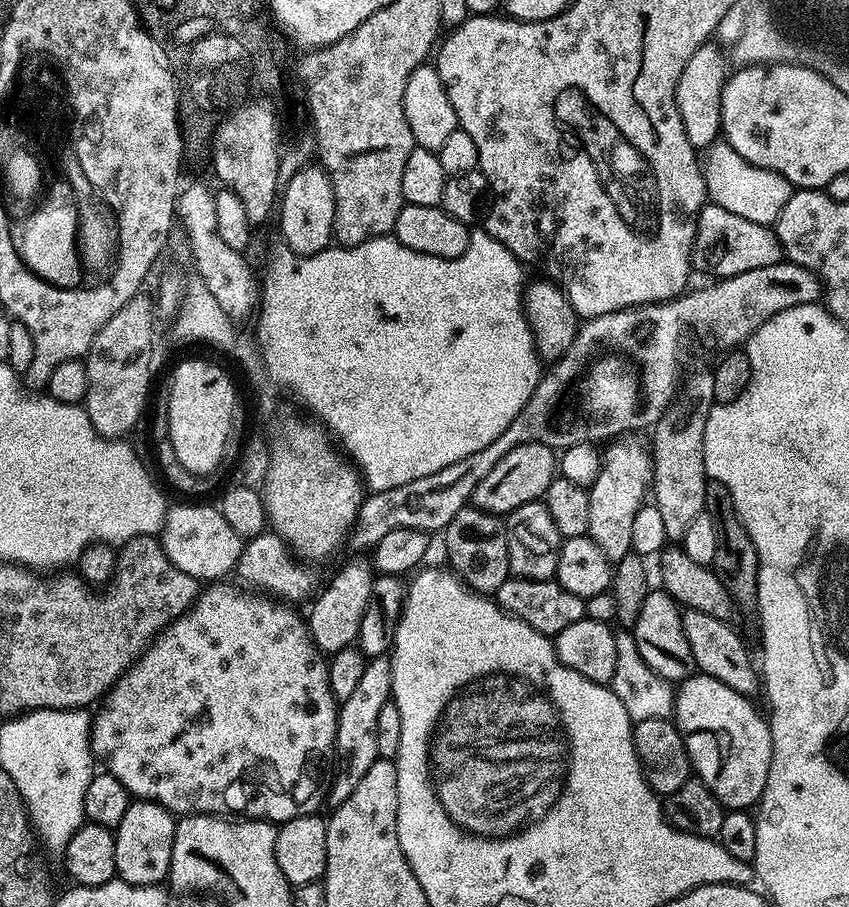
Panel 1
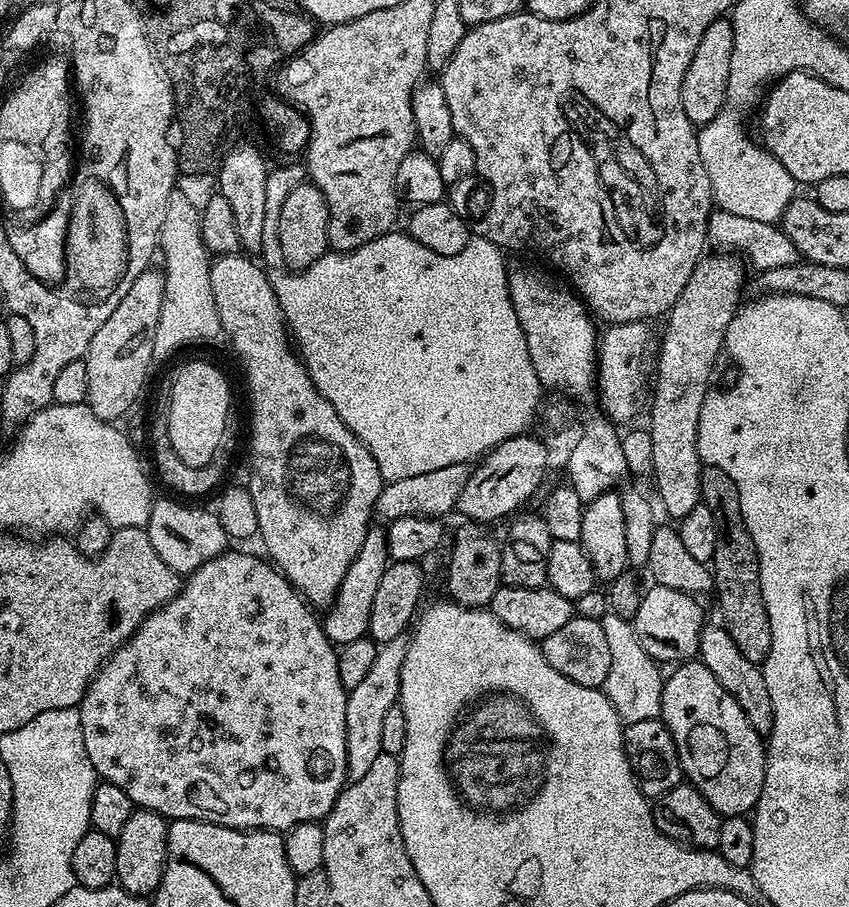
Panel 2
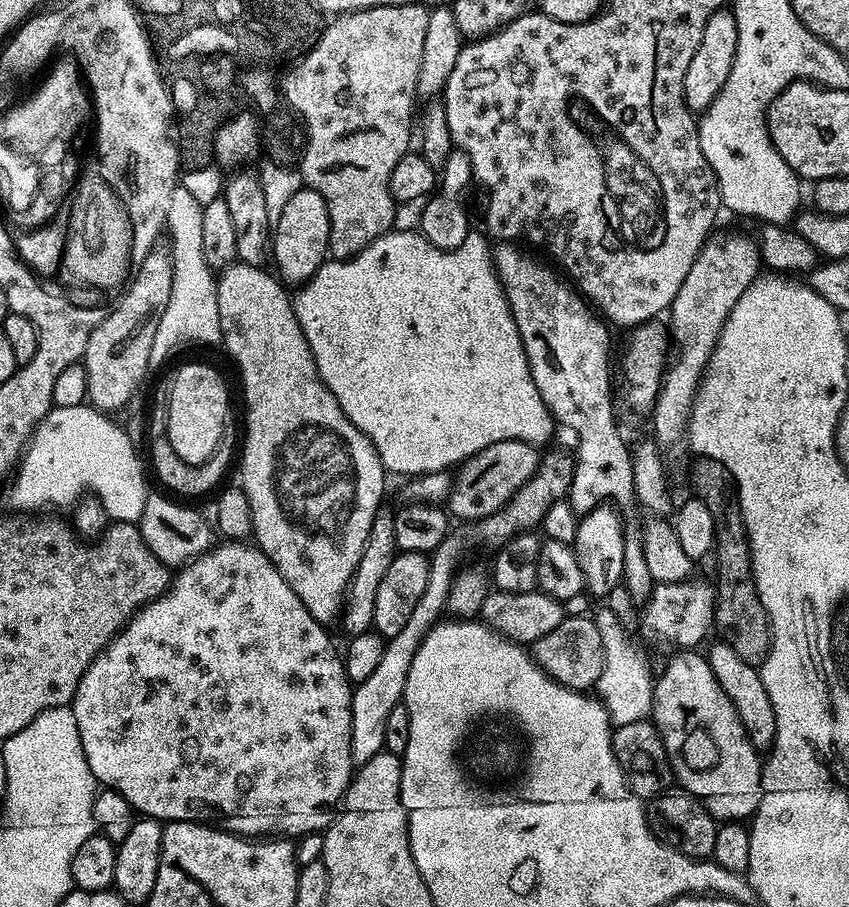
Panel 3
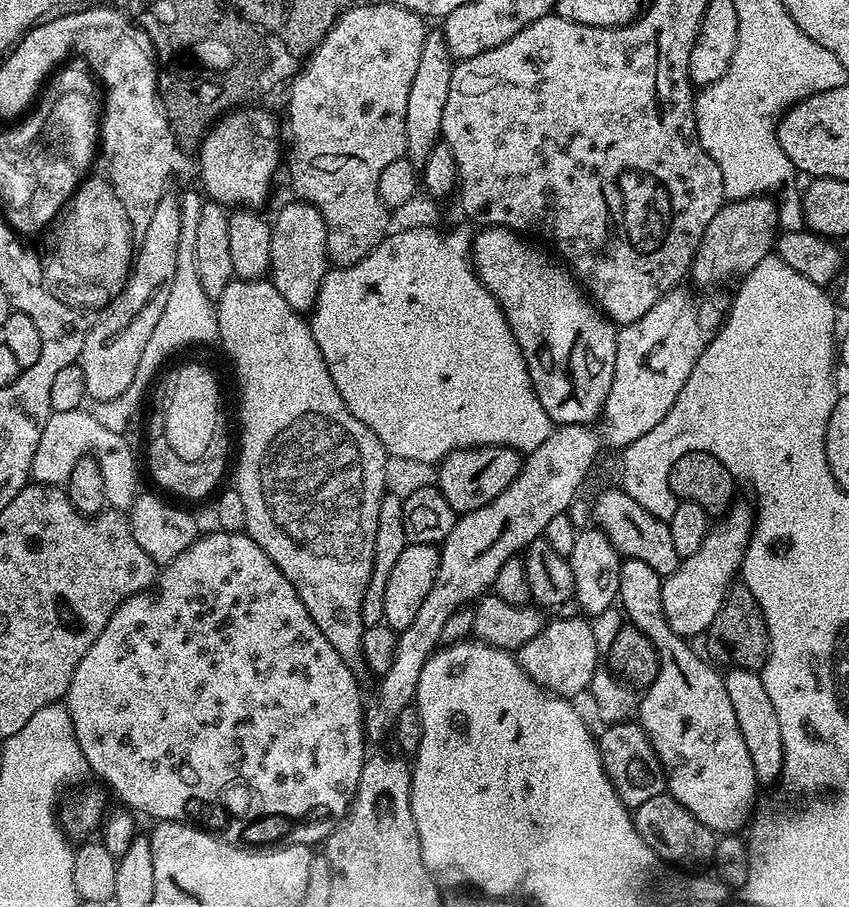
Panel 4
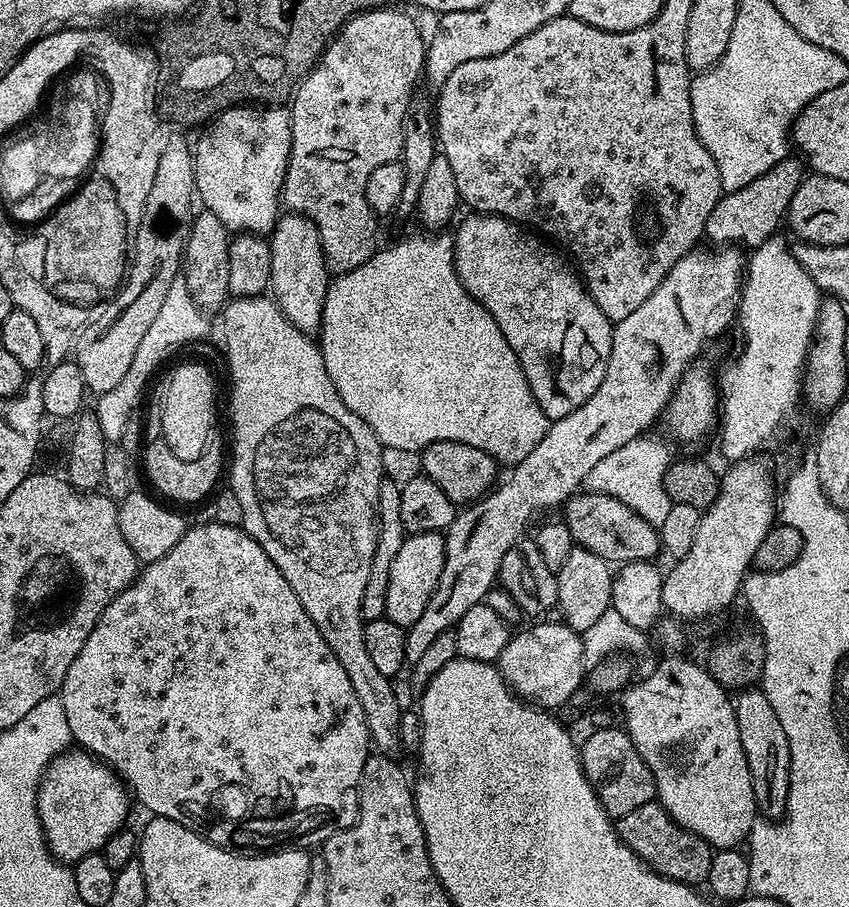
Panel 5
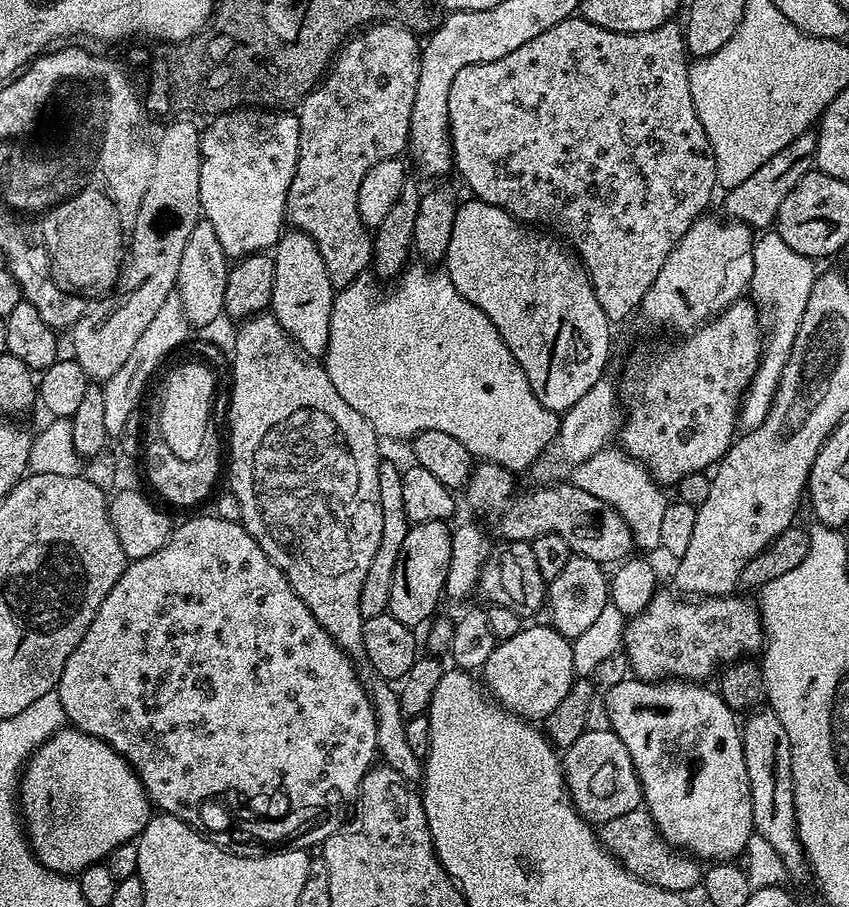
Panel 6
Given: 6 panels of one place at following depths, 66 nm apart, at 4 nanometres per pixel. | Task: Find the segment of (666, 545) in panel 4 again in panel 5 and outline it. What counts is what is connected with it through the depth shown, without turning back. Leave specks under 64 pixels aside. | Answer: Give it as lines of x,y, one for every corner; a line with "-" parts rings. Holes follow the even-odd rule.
581,491
563,505
562,519
579,547
598,554
613,565
639,560
655,561
656,555
661,555
662,547
657,528
650,526
650,522
646,522
642,514
634,514
634,510
626,506
626,502
620,502
610,494

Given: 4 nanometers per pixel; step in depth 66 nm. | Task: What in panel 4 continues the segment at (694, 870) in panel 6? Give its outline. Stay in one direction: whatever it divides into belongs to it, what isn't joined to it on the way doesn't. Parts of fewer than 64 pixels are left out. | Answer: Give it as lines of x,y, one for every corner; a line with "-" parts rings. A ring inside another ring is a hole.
667,791
642,802
632,812
632,821
646,846
660,855
660,859
669,866
680,870
704,870
714,858
714,846
718,839
717,833
711,832
682,802
678,802

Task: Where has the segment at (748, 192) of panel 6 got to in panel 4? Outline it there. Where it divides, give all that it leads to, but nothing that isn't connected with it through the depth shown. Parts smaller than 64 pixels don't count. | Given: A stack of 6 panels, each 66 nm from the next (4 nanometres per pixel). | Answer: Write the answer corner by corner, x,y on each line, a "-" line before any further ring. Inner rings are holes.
771,195
751,196
745,200
728,200
710,218
710,226
706,226
706,234
702,234
702,242
696,251
696,257
692,260
690,280
693,280
700,288
716,288
727,280
735,281
737,278
747,276
762,258
766,258
773,251
778,235
778,204

